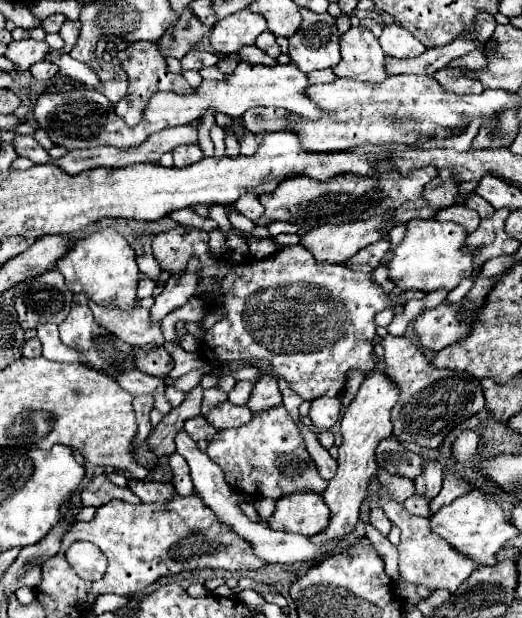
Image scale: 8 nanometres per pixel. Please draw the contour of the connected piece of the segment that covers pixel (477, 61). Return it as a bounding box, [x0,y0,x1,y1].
[450,51,486,69]

